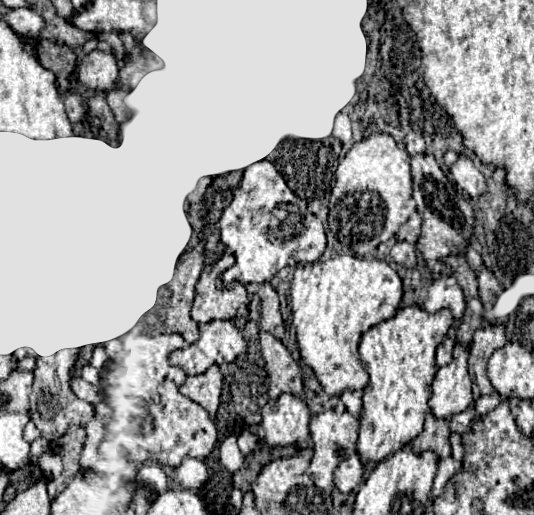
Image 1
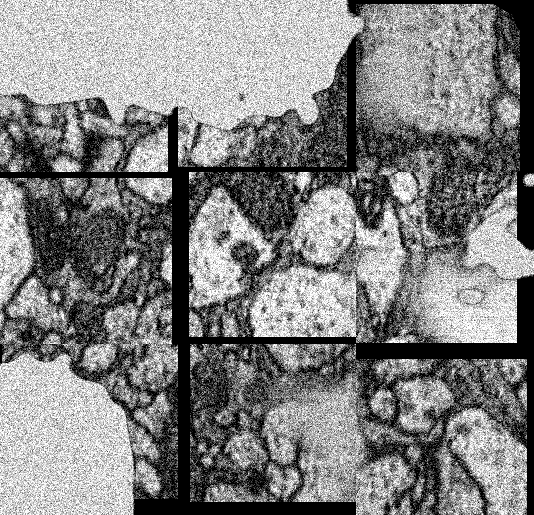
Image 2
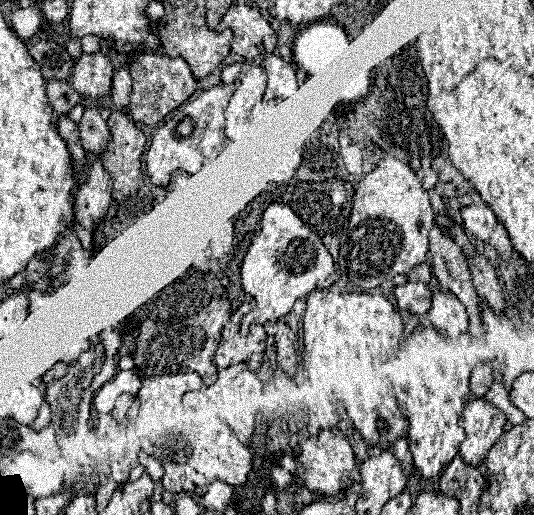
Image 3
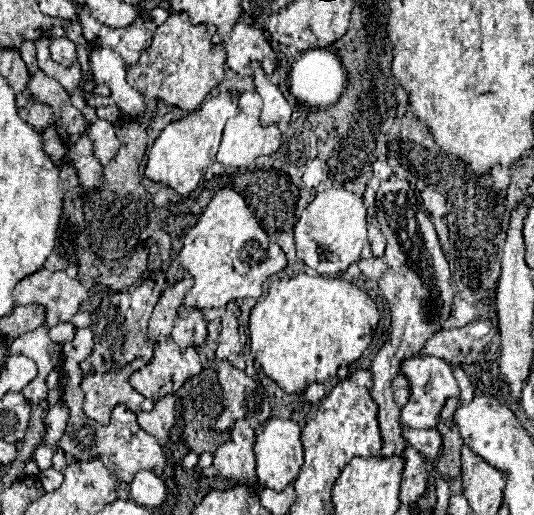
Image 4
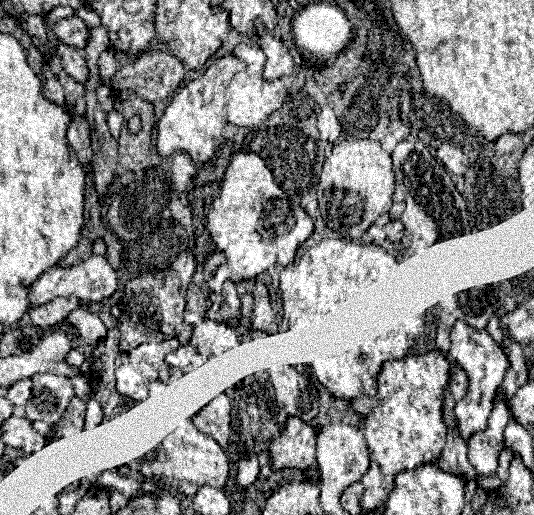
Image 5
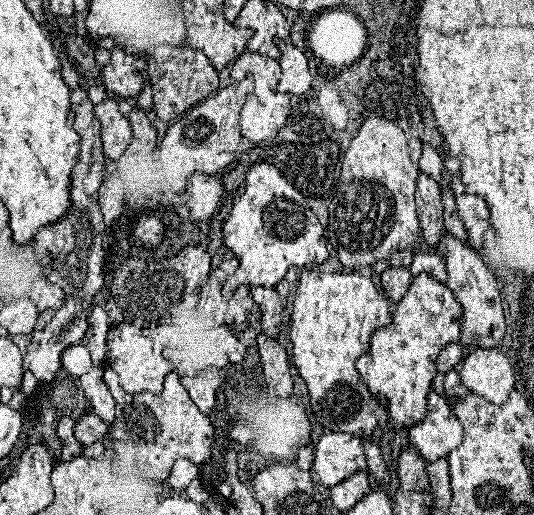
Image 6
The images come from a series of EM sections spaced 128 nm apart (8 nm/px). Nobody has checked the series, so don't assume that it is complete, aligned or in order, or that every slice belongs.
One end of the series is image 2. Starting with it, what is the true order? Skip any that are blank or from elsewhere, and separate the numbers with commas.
2, 4, 5, 1, 3, 6

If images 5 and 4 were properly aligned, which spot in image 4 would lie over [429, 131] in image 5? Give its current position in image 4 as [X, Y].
[414, 177]

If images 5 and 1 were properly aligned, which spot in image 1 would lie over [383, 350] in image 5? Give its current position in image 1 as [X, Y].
[372, 323]

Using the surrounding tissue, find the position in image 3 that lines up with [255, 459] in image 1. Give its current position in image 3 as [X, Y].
[297, 497]

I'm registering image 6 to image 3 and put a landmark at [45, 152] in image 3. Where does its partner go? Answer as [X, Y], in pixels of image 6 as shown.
[61, 148]

